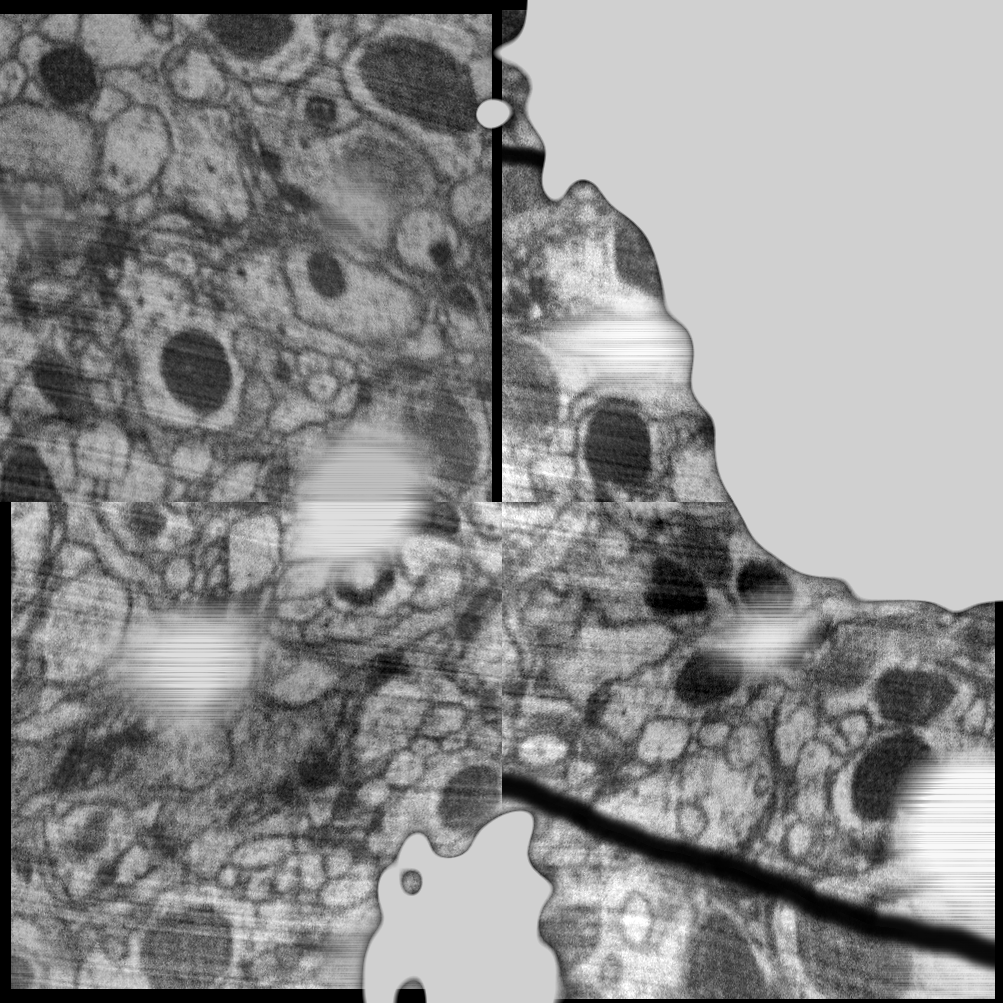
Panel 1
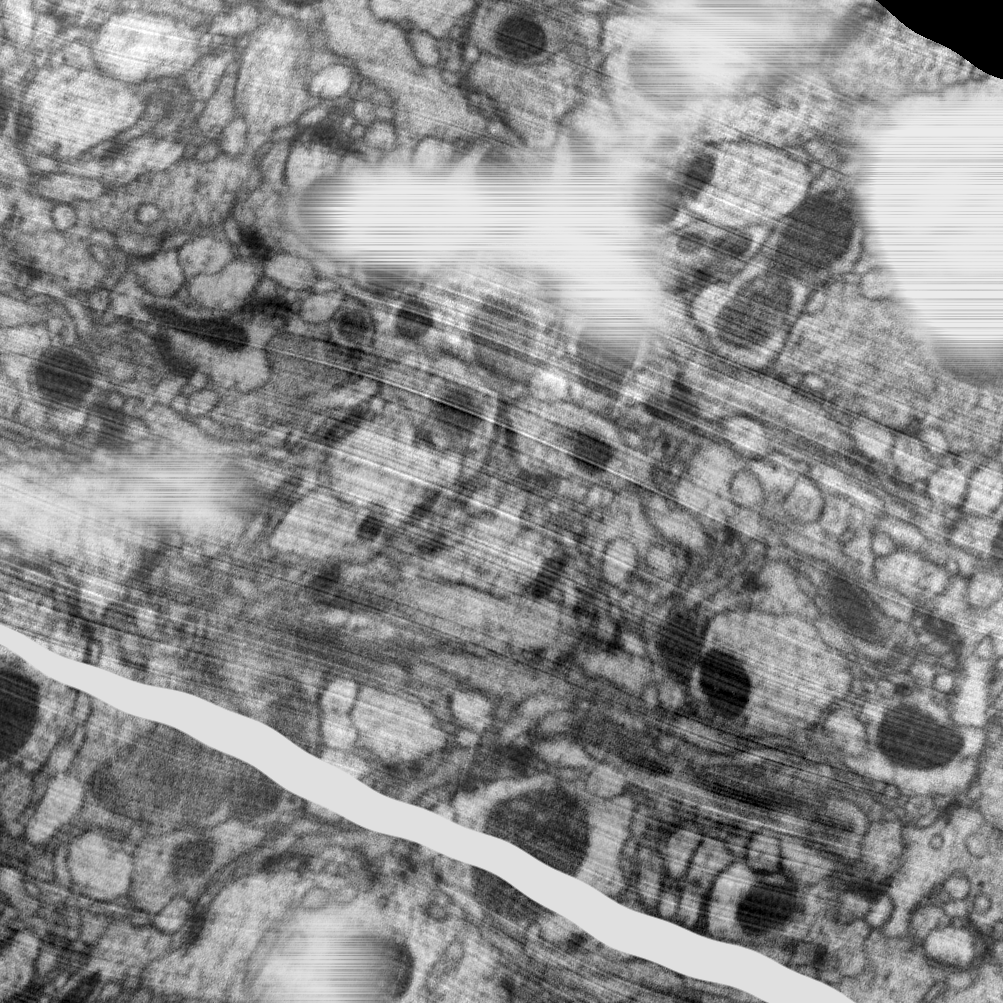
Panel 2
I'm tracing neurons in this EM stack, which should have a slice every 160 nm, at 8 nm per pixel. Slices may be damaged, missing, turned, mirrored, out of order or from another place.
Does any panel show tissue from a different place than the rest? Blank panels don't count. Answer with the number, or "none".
none

